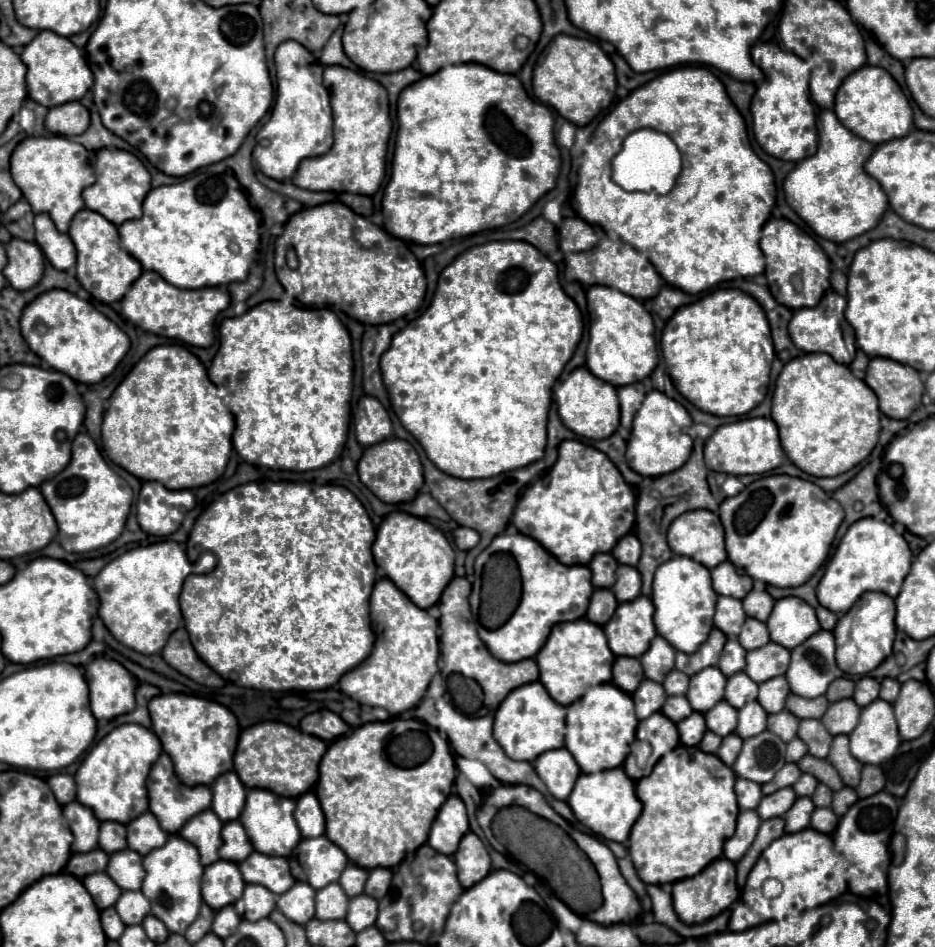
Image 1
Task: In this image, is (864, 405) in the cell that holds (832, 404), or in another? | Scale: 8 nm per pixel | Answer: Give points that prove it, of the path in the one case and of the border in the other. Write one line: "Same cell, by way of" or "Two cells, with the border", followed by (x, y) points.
Same cell, by way of (849, 399)

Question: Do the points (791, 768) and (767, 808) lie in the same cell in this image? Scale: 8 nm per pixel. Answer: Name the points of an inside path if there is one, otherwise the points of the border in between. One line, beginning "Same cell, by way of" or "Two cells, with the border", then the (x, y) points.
Two cells, with the border (764, 796), (770, 795), (771, 793), (778, 791), (779, 789), (783, 789), (783, 787), (793, 786)

